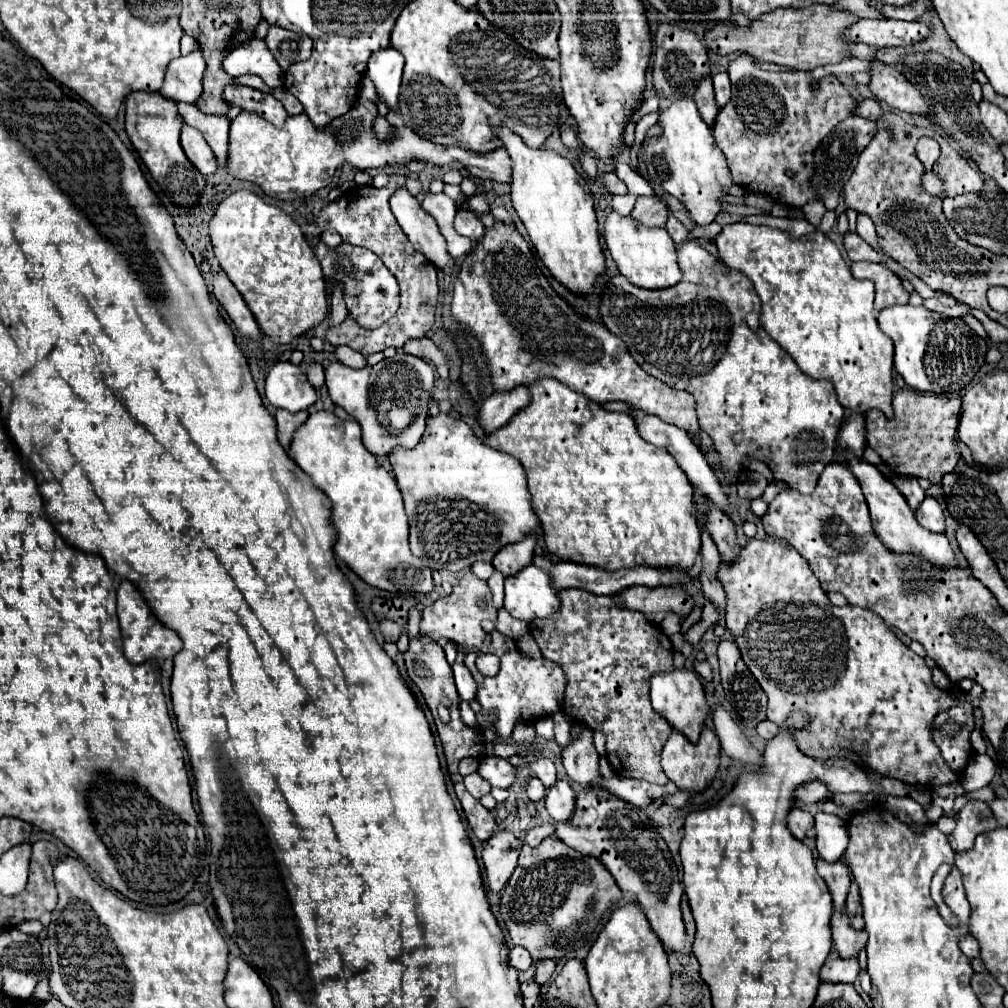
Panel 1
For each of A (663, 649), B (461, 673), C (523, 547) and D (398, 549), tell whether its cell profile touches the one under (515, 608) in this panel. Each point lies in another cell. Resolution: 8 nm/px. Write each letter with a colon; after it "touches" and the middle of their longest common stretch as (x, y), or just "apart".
A: touches (550, 614)
B: apart
C: touches (519, 571)
D: apart

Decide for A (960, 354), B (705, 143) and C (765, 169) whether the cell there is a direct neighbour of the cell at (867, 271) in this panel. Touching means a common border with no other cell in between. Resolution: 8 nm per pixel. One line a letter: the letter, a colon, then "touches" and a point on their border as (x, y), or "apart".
A: touches (891, 305)
B: apart
C: apart

